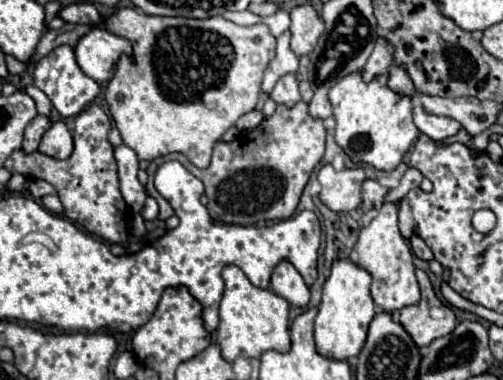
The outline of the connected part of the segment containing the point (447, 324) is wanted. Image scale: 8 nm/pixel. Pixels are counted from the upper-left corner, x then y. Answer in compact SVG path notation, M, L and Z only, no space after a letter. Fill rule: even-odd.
M416 270L416 278L420 284L422 298L418 304L400 310L398 322L406 328L412 340L422 348L428 346L432 340L450 334L458 326L458 320L452 308L438 300L426 272Z

